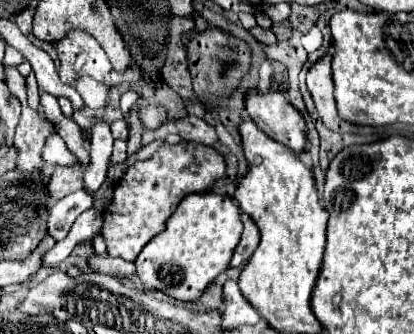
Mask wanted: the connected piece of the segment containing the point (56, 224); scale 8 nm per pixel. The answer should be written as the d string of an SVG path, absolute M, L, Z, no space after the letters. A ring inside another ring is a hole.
M75 191L65 199L57 201L49 213L49 223L47 223L49 235L57 241L65 239L75 219L91 207L93 207L93 195L89 191Z

